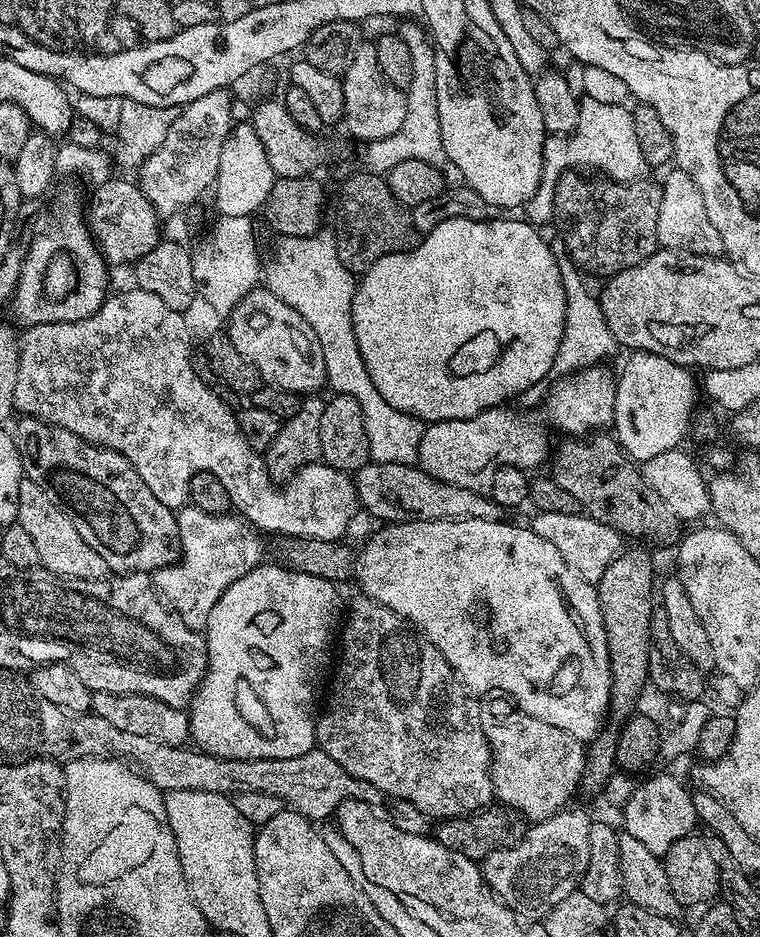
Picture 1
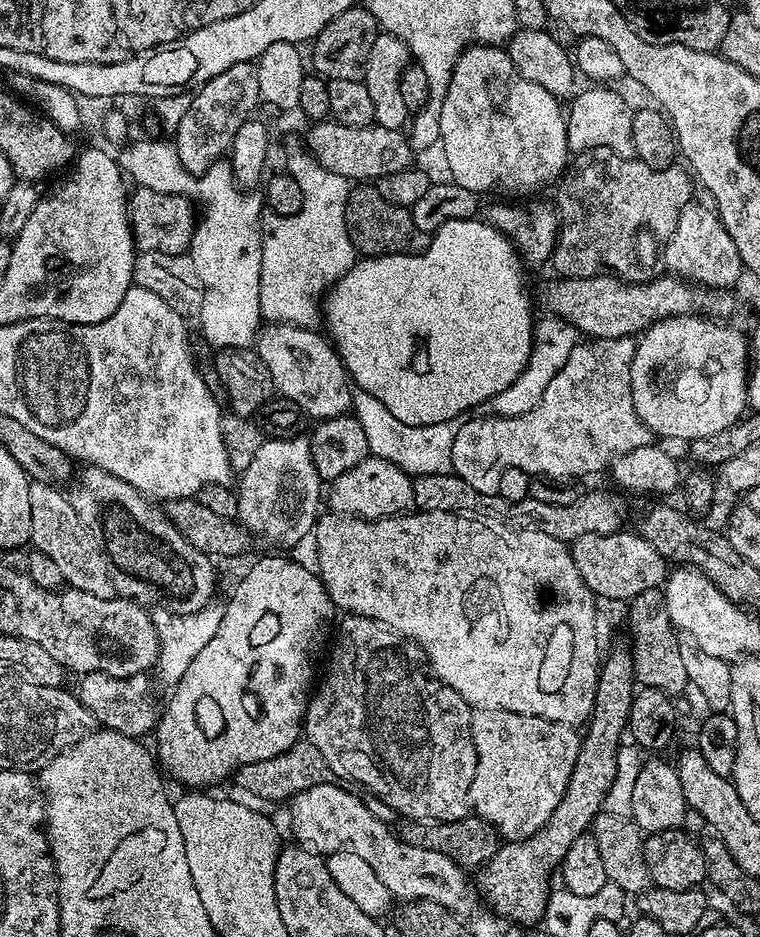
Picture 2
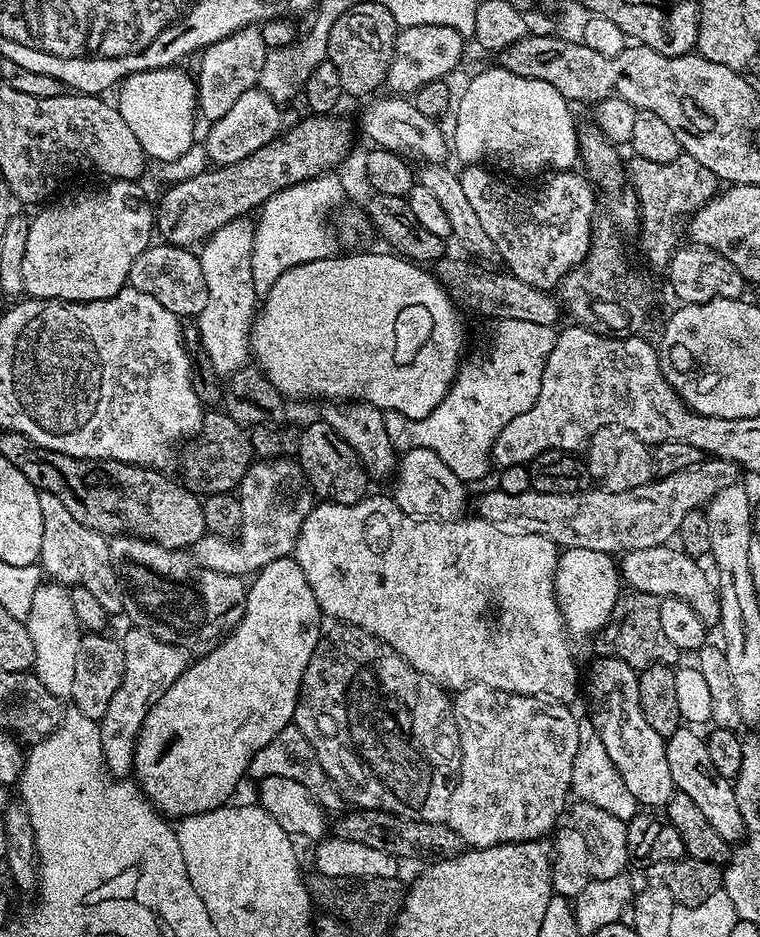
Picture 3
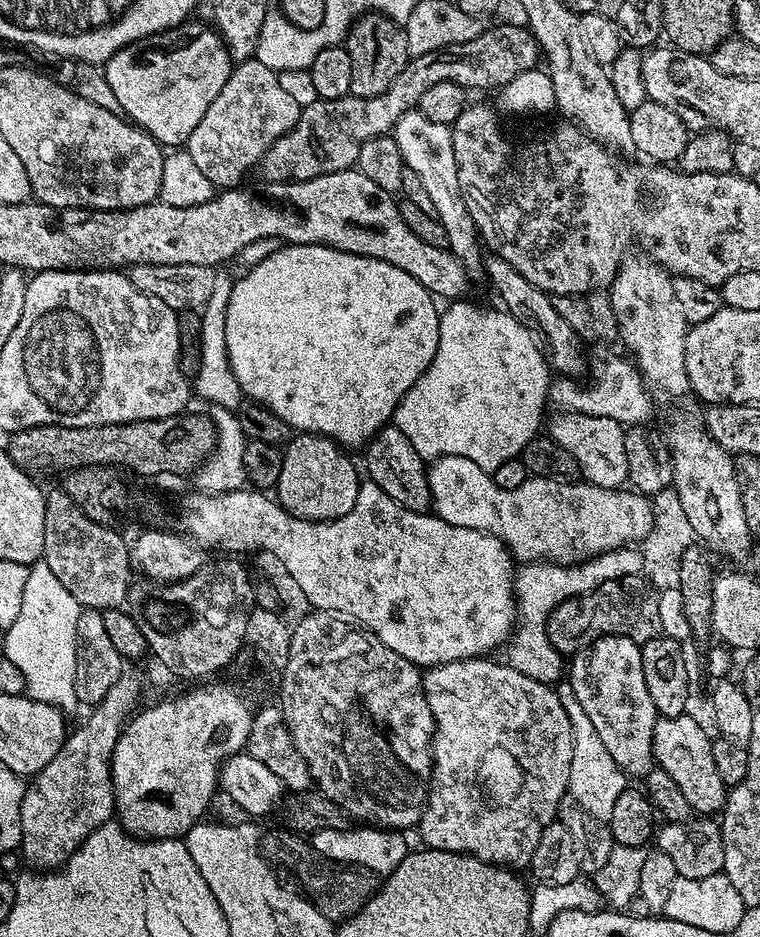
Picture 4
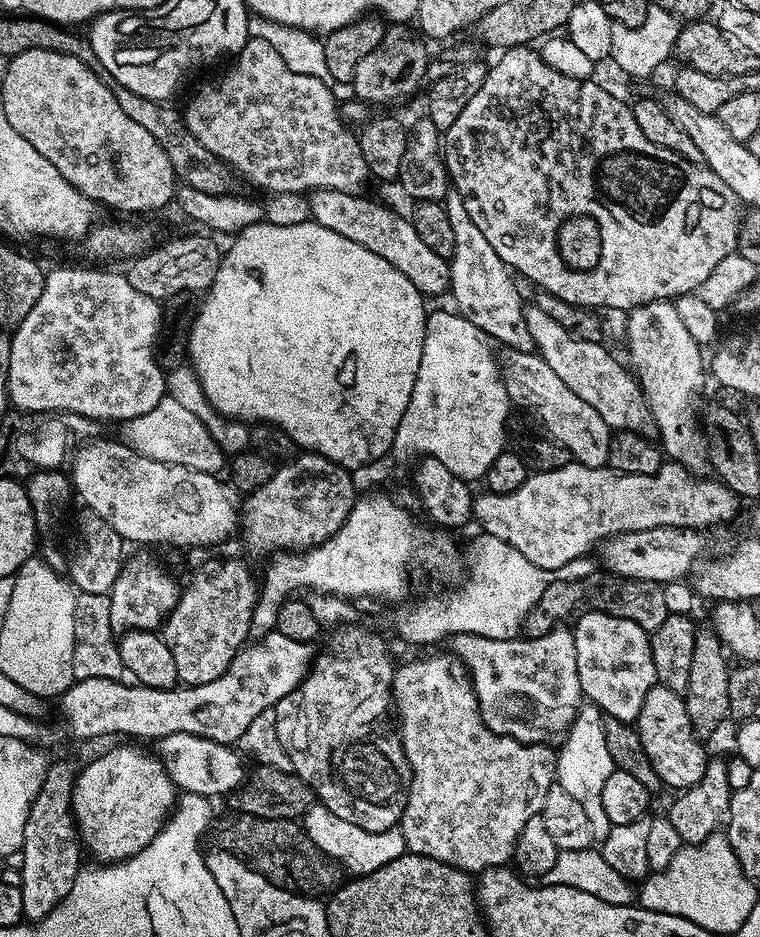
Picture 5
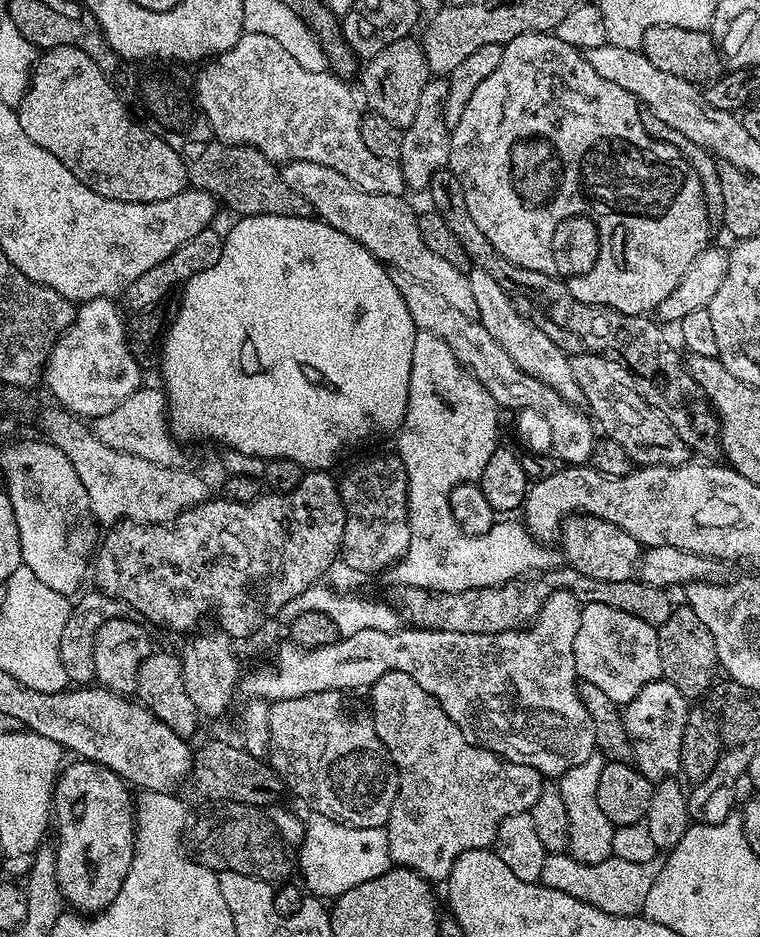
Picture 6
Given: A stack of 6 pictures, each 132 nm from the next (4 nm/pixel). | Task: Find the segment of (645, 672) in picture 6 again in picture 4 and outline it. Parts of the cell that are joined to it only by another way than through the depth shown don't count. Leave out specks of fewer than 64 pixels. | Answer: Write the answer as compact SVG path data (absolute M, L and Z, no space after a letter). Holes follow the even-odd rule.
M603 636L580 649L570 660L570 683L574 698L586 710L598 738L614 762L618 762L625 777L644 777L653 766L652 739L658 713L646 690L646 674L642 674L640 645L625 636Z

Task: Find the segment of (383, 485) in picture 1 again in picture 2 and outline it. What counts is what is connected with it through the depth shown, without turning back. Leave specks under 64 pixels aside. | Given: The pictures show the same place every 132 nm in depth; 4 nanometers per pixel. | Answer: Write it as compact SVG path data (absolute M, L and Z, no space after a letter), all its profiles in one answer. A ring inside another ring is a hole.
M430 474L417 476L412 481L414 486L415 507L421 512L459 512L473 518L487 518L489 521L501 520L504 524L517 524L520 530L531 530L550 534L550 538L558 538L565 542L578 539L582 534L608 534L621 531L620 515L624 512L624 500L615 491L587 492L585 491L574 502L569 504L551 504L526 499L522 502L508 504L502 497L478 494L474 486L462 482L455 474Z

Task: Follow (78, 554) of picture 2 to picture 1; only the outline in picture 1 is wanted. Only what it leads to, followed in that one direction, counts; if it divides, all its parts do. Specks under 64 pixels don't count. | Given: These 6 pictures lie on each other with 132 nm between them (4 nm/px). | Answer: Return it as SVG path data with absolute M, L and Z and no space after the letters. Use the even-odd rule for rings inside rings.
M28 479L20 483L16 519L34 541L43 571L70 580L103 580L109 575L110 569L102 554L98 554L98 550L94 550L94 546L90 546L90 542L78 534L74 522L70 522L70 518L58 506L54 506L54 502L50 502L42 486Z

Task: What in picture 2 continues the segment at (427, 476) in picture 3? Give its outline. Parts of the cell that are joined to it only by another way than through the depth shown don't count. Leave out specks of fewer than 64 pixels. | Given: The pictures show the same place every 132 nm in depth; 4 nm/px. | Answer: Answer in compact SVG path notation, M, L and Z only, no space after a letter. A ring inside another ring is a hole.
M368 455L358 466L346 470L337 480L331 481L326 492L326 504L333 513L361 520L378 520L385 516L405 515L415 505L413 477L386 458Z

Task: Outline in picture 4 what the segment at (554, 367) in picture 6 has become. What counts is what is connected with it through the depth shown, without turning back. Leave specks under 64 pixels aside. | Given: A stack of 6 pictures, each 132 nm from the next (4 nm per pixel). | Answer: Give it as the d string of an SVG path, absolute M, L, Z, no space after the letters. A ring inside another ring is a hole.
M413 110L398 118L394 135L398 142L398 150L402 150L405 169L418 174L422 190L426 190L426 194L430 194L430 202L434 202L436 217L442 222L442 226L446 226L448 248L466 266L476 263L479 265L482 260L482 244L478 239L472 210L464 201L462 186L458 182L458 162L454 162L454 138L451 127L442 122L430 122L426 114Z

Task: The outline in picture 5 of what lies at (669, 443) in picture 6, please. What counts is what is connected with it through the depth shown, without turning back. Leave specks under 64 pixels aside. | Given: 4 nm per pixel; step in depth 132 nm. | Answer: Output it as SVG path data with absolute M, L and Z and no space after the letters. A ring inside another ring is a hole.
M535 302L525 307L524 317L526 326L530 330L533 349L546 362L546 366L550 366L550 370L554 370L554 374L558 374L558 378L562 378L562 382L566 382L566 386L570 386L570 390L574 390L574 394L582 398L582 402L594 406L594 410L602 414L602 422L606 422L608 428L616 432L644 434L653 427L648 403L644 401L644 396L640 393L636 377L623 363L620 365L604 349L603 343L595 344L567 332L562 326L558 326L558 322L554 322L554 318L550 318L543 312Z

